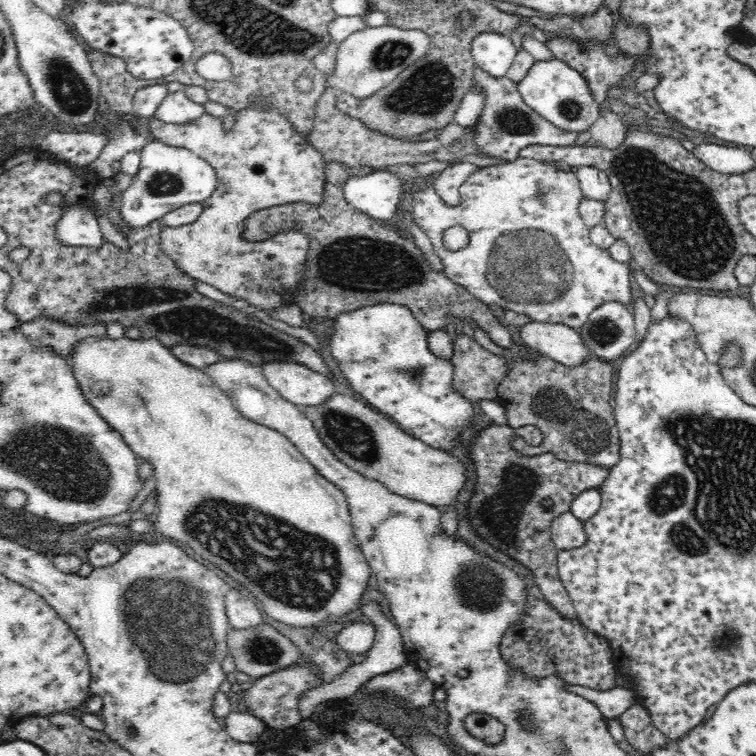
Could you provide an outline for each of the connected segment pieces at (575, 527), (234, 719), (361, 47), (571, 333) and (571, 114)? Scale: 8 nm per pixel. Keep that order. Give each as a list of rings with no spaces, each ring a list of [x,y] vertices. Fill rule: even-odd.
[[[570,510],[556,518],[550,529],[553,544],[558,551],[578,549],[586,543],[587,535],[583,521],[576,518]]]
[[[233,710],[225,716],[224,726],[225,732],[238,742],[255,742],[266,730],[266,725],[260,719],[242,710]]]
[[[390,25],[380,27],[366,27],[350,34],[337,47],[334,71],[324,76],[326,88],[336,90],[339,95],[348,94],[359,100],[374,96],[380,89],[392,83],[407,67],[410,67],[418,58],[424,57],[431,50],[431,39],[418,29],[399,29]]]
[[[529,321],[521,326],[519,336],[527,346],[567,366],[582,364],[590,356],[578,330],[563,324]]]
[[[558,59],[549,62],[535,62],[526,77],[517,84],[523,102],[540,117],[552,123],[557,129],[581,133],[589,128],[602,115],[599,106],[590,95],[588,84],[576,70]]]

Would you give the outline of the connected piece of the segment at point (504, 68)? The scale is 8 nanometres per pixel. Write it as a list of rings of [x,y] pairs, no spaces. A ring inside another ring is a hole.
[[[480,34],[473,39],[471,46],[475,67],[484,70],[491,78],[504,78],[518,54],[509,35]]]

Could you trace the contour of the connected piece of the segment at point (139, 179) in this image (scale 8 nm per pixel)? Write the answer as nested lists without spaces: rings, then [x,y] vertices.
[[[149,139],[140,150],[138,174],[121,193],[120,219],[128,229],[139,229],[160,219],[168,212],[192,203],[202,203],[216,190],[218,177],[213,166],[190,149],[168,146],[162,141]]]

